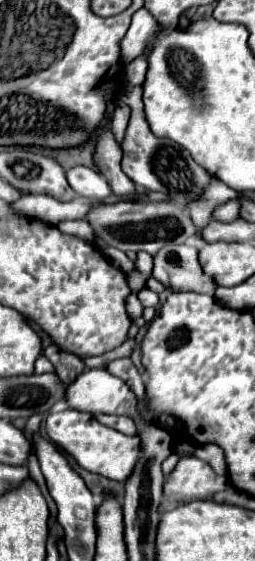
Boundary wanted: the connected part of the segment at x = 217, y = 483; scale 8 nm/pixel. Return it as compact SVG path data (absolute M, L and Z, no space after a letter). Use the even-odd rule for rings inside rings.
M196 456L180 458L172 474L164 482L164 502L190 502L190 500L210 500L212 494L228 488L226 476L216 476L214 470L198 460Z

